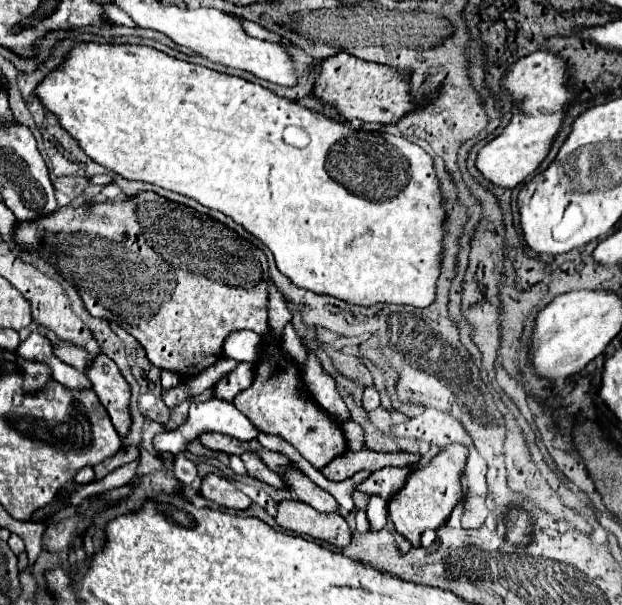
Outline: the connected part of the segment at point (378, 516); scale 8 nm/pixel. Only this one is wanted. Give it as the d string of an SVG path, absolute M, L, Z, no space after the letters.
M370 495L370 501L366 505L366 517L368 517L368 523L370 523L370 531L384 529L386 521L388 521L386 501L378 495Z

